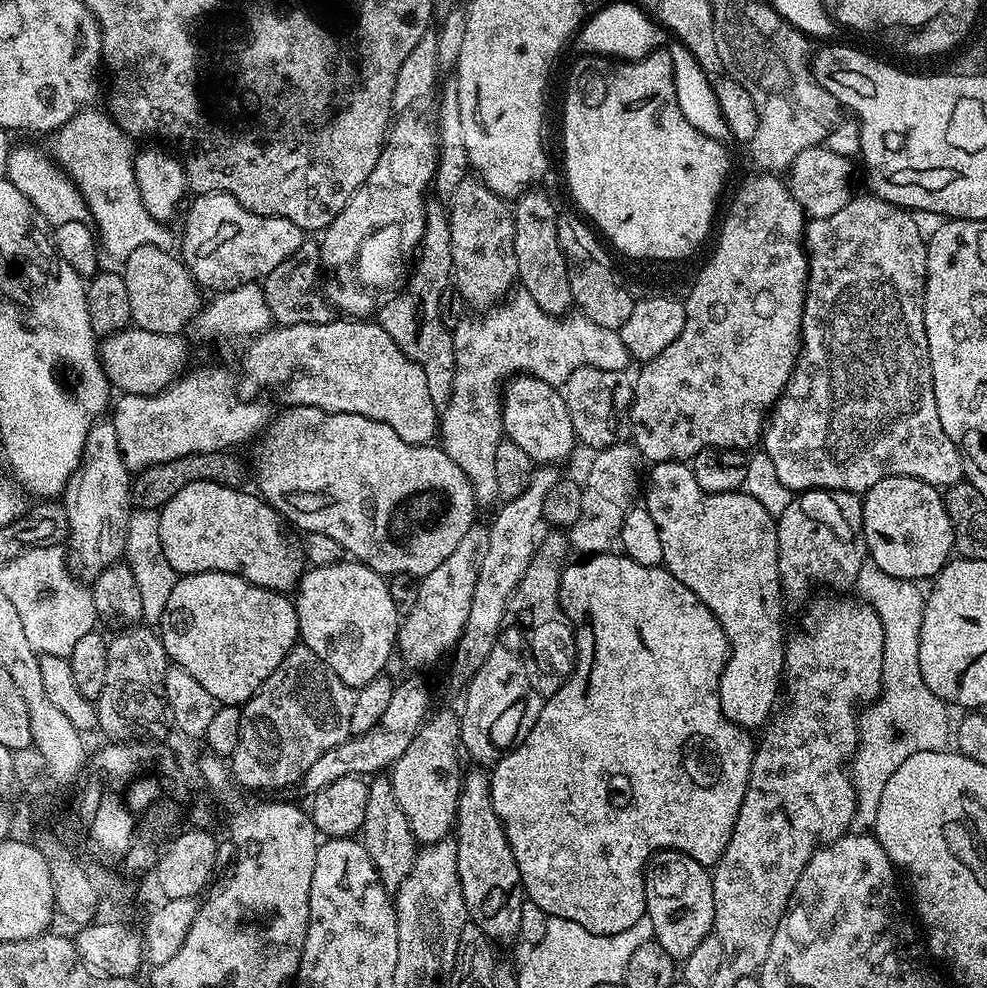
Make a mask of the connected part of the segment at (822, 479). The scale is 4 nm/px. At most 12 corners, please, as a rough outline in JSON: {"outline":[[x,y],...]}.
{"outline":[[912,212],[806,228],[802,362],[762,450],[794,494],[965,479]]}

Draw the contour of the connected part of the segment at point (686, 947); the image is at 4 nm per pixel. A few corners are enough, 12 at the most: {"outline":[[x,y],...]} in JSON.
{"outline":[[657,852],[644,874],[652,935],[684,961],[713,931],[709,869]]}

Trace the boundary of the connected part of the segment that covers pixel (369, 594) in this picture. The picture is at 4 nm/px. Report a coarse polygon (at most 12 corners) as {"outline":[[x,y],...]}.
{"outline":[[312,566],[294,592],[299,639],[346,686],[397,647],[402,612],[381,573]]}

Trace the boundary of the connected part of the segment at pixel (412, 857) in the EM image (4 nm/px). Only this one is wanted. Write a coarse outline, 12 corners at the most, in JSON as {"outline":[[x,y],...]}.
{"outline":[[391,779],[366,794],[362,843],[394,892],[410,874],[418,841]]}

